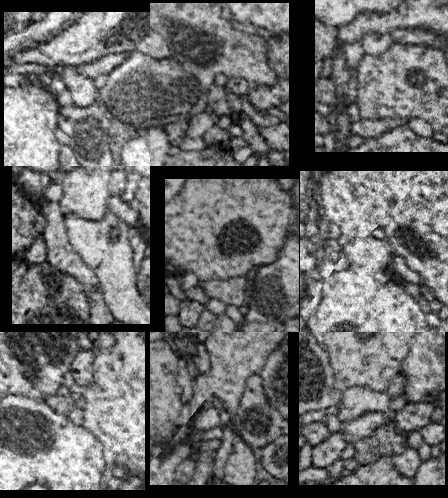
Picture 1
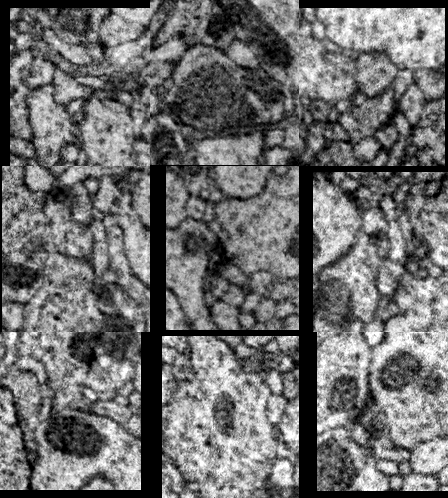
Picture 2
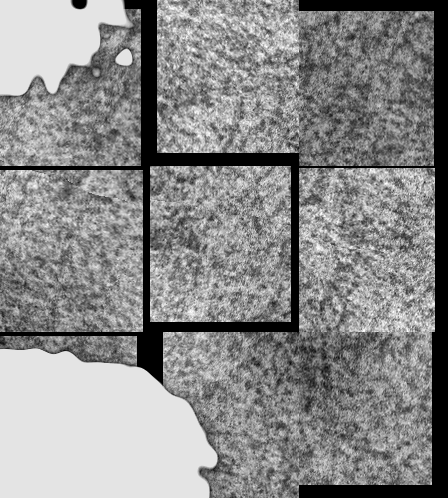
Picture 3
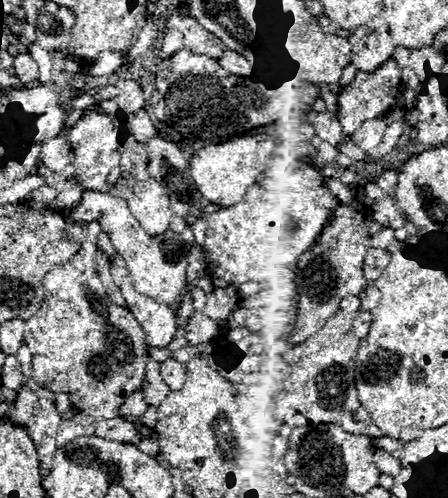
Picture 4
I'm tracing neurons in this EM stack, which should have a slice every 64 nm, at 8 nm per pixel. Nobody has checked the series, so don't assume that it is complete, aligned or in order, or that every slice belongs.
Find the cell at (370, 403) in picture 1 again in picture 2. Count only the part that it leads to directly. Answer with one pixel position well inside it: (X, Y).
(430, 458)

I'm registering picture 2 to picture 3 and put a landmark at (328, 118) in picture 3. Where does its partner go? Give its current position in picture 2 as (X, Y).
(377, 142)

